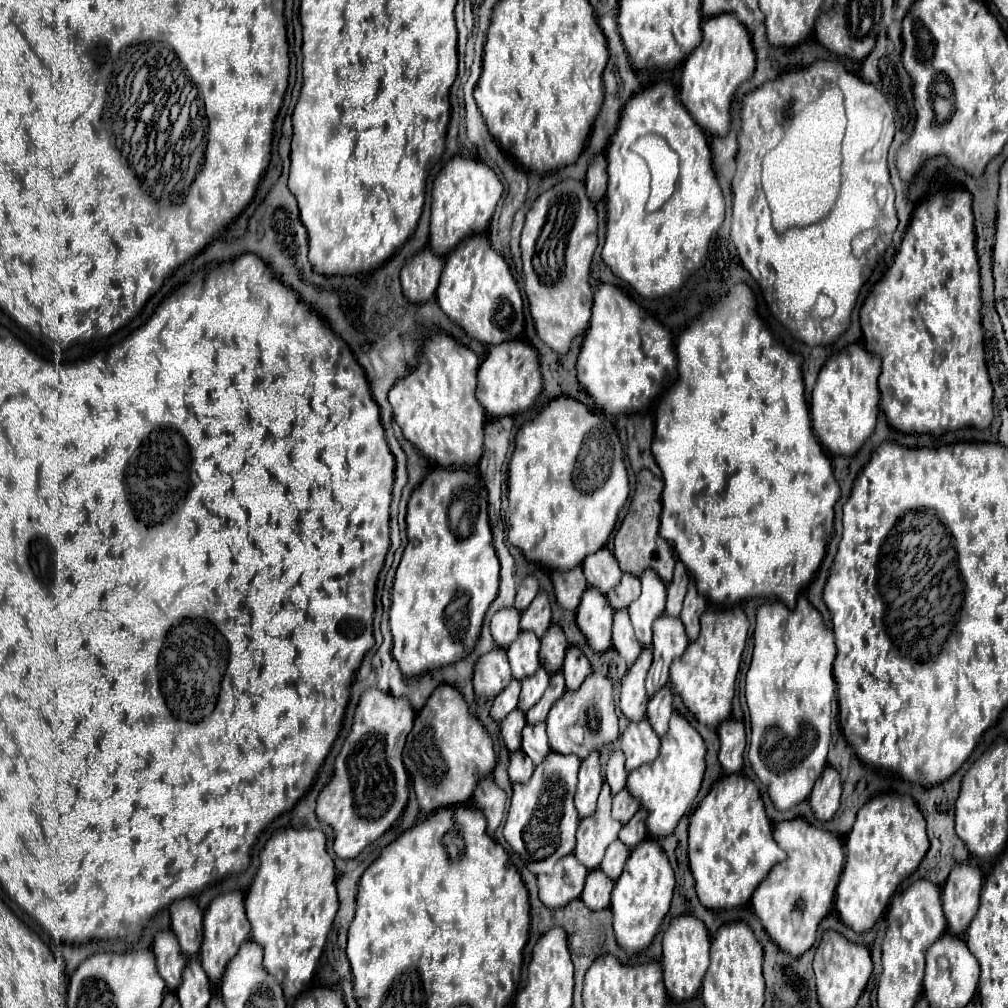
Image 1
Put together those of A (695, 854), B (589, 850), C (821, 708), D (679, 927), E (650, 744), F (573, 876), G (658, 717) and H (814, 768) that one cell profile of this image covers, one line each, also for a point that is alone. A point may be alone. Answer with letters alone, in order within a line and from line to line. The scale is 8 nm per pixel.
A
B
C H
D
E
F
G

